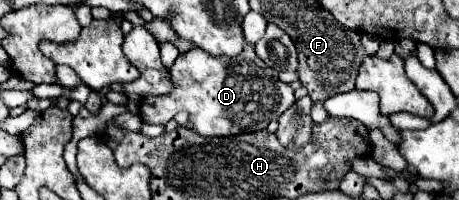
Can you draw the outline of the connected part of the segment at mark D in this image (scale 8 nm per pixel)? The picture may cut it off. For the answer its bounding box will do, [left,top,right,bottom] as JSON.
[140,44,296,136]

